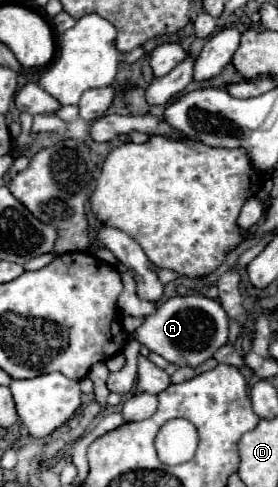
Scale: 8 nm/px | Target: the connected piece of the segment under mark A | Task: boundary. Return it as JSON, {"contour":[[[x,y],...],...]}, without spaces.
{"contour":[[[203,295],[167,299],[151,315],[145,315],[143,323],[133,331],[141,345],[179,367],[197,367],[213,357],[213,353],[227,343],[227,333],[227,313],[221,303]]]}

